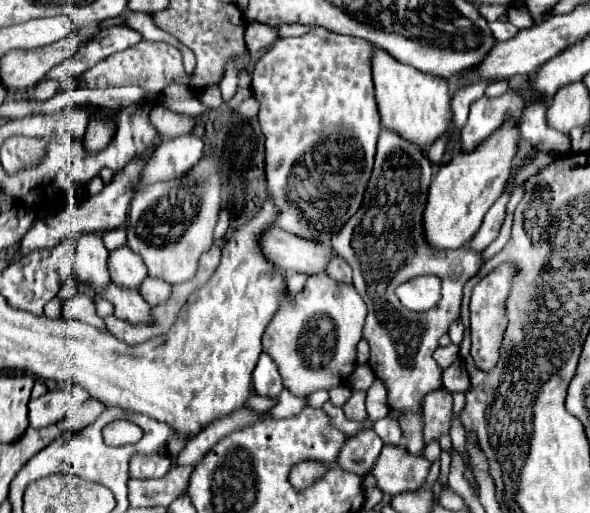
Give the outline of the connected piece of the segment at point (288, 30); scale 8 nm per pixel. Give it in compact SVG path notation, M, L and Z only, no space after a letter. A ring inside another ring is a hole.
M283 24L279 26L279 38L287 38L287 36L301 36L309 30L309 26L303 24Z

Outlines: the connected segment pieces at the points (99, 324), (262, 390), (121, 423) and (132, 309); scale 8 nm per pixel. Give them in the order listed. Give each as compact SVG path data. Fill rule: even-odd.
M75 294L73 298L65 300L63 302L63 318L79 320L79 322L85 322L85 324L91 324L91 326L99 328L101 332L107 332L103 318L97 316L95 300L87 294Z
M265 352L259 356L259 362L253 370L253 386L255 386L257 394L265 396L265 398L277 398L283 390L283 382L281 382L281 374L277 370L277 364Z
M115 420L103 428L103 438L109 446L125 446L139 442L143 438L143 430L129 420Z
M109 284L105 288L105 300L113 302L115 316L129 322L129 324L153 322L151 306L141 298L141 294L137 290L127 290L127 288Z

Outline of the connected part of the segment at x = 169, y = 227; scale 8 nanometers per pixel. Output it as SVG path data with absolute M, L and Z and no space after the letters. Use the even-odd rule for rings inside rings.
M215 152L203 154L201 162L185 174L185 178L177 182L155 182L153 186L143 186L141 194L135 194L129 206L129 232L127 246L143 258L149 268L151 278L161 278L169 284L189 282L197 272L197 262L203 252L207 252L213 244L213 228L217 224L217 216L221 210L221 158Z

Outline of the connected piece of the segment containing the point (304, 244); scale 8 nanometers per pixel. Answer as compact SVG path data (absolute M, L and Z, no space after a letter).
M279 226L265 232L261 250L275 266L281 266L281 270L303 272L307 276L325 272L327 264L337 256L331 246L299 238Z

